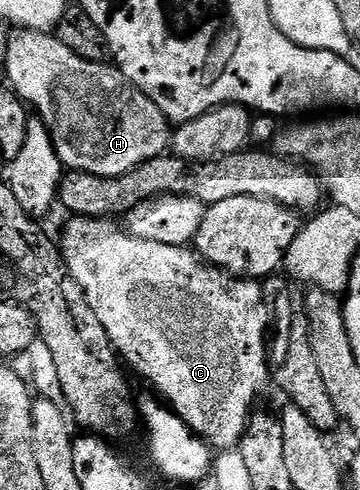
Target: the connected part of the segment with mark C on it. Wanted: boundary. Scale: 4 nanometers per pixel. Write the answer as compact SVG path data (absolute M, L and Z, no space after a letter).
M72 217L69 225L64 229L64 238L59 238L60 252L64 254L64 262L68 268L68 274L82 287L86 295L86 303L94 315L98 315L98 323L106 327L106 335L112 340L112 346L122 358L123 364L129 370L133 369L140 377L145 377L163 398L169 409L176 413L186 423L197 437L208 442L216 451L227 451L239 446L240 437L248 426L248 418L252 404L256 397L264 393L264 388L270 385L270 370L268 367L268 350L270 348L270 305L266 300L266 294L259 284L252 279L237 279L214 265L200 260L199 256L191 248L183 245L167 245L166 243L150 243L146 239L138 239L130 235L123 228L116 226L112 219L98 217Z

